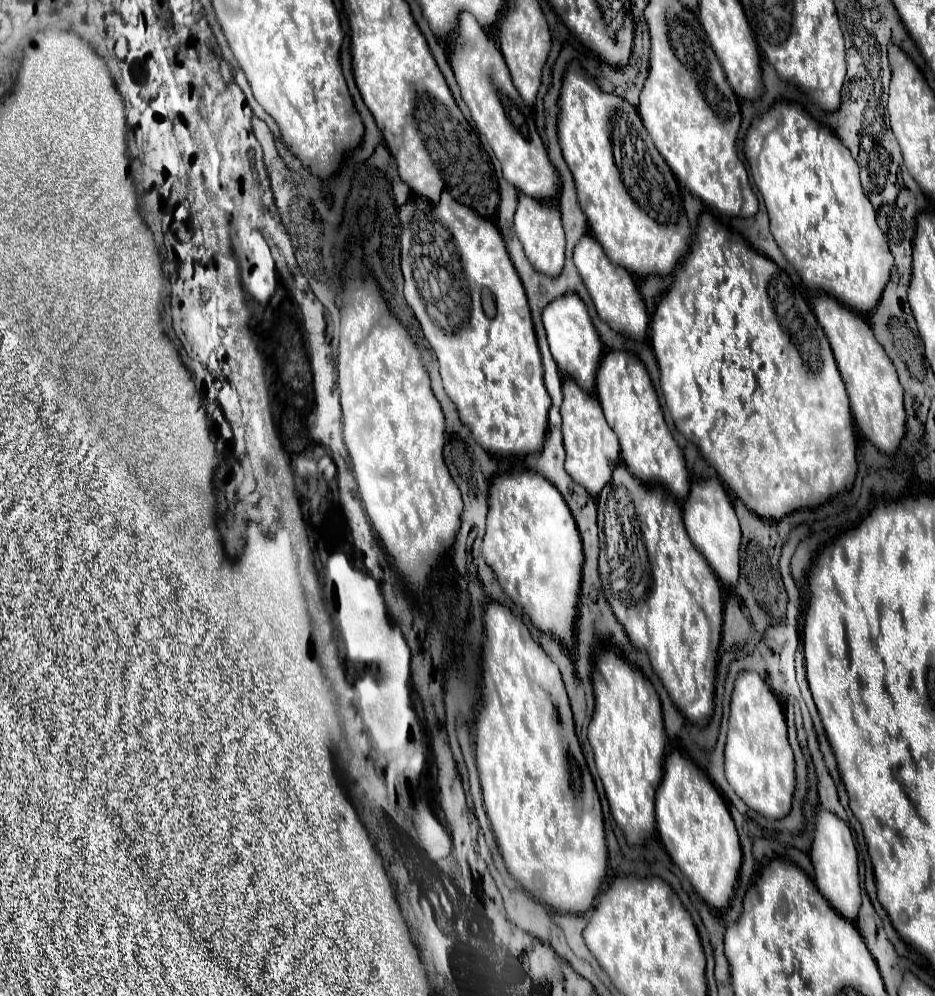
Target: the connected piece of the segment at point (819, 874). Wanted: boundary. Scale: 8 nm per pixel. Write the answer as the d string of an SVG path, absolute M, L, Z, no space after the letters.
M820 808L816 814L816 830L814 830L814 842L810 850L810 860L814 864L816 886L820 894L830 902L830 906L834 906L834 910L838 910L838 914L842 914L842 918L850 918L850 922L854 922L862 904L856 846L846 822L842 822L836 814L824 808Z

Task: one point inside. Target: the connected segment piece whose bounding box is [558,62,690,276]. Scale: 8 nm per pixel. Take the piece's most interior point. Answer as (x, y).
(639, 218)

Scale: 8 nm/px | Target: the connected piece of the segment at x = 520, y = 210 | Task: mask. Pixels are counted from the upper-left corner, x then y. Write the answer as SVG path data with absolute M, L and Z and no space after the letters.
M522 196L522 198L518 198L514 226L516 226L516 234L524 246L524 252L526 252L526 258L530 260L530 264L540 274L556 278L564 266L564 228L562 228L562 218L560 218L558 206Z

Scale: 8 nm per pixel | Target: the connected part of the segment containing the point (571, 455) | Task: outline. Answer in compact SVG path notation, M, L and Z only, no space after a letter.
M572 378L562 380L564 388L564 400L562 400L562 434L564 434L564 448L566 448L566 472L574 482L578 482L582 488L586 488L592 498L600 494L600 490L610 482L612 466L620 458L620 444L614 434L614 430L608 426L600 402L578 388L578 384Z

